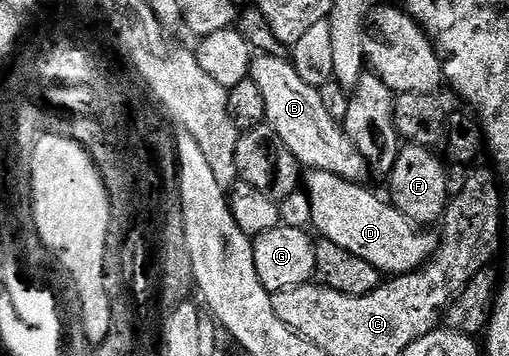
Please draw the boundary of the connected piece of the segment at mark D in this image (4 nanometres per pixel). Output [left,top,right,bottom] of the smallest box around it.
[305,170,436,276]

